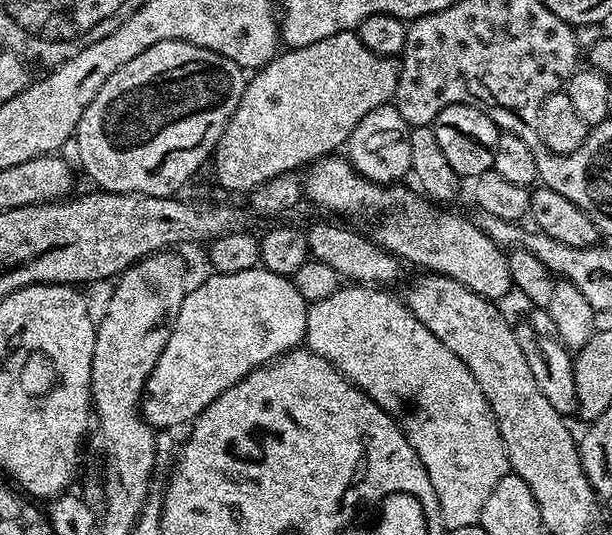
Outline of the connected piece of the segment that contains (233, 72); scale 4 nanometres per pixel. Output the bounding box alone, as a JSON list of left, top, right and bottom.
[74,41,245,196]

